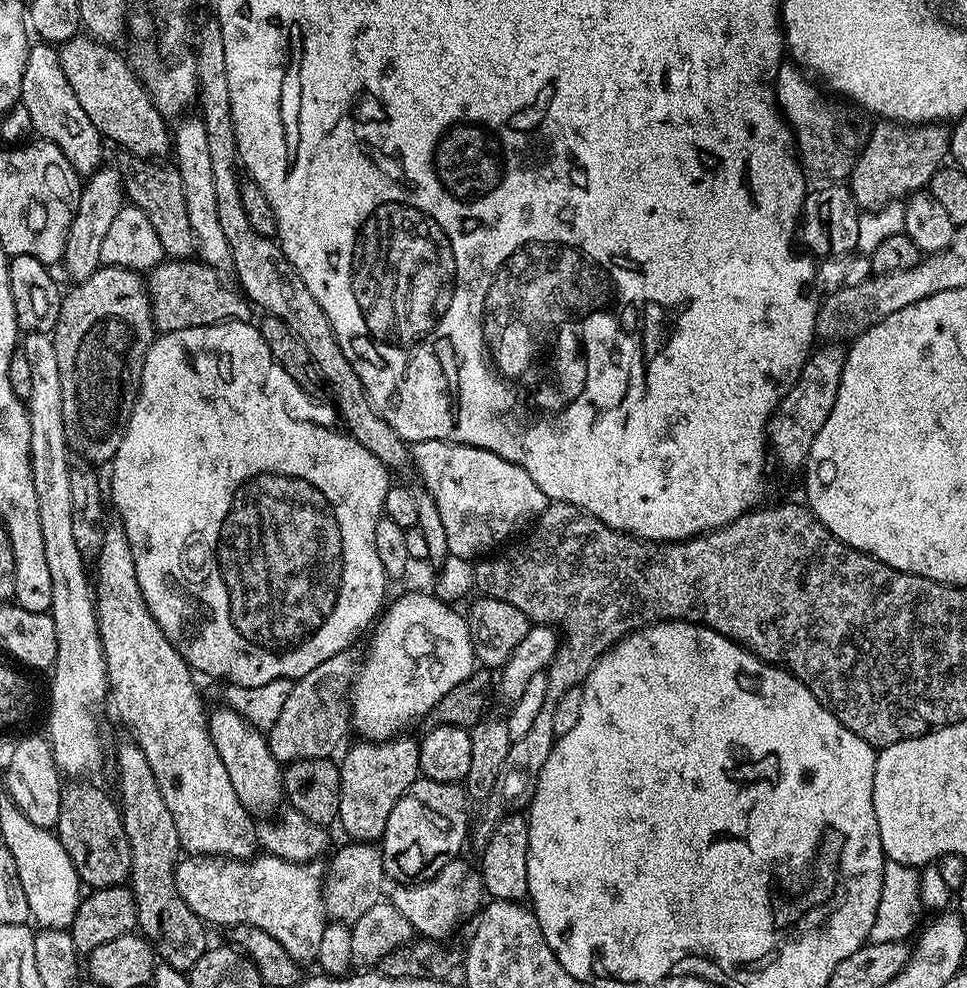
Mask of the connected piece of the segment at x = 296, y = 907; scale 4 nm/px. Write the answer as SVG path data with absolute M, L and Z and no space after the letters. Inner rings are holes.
M257 854L247 860L189 855L177 863L175 874L178 894L205 925L247 924L250 928L266 930L301 966L311 965L318 958L326 923L324 864L299 864L267 854Z

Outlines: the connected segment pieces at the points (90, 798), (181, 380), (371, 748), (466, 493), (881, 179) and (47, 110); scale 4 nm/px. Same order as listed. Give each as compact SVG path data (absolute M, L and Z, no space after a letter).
M74 782L62 789L62 804L55 832L74 862L83 885L91 889L117 887L125 883L132 870L129 839L117 803L88 782Z
M231 320L214 326L194 326L186 330L157 335L153 339L150 350L146 354L146 362L142 366L140 395L137 396L136 405L130 414L130 422L126 426L124 437L118 446L116 455L110 461L110 469L112 468L112 504L116 507L117 514L120 515L119 527L124 529L126 538L130 542L130 550L134 554L134 574L138 574L138 586L142 590L142 598L146 598L146 606L150 610L150 614L154 614L154 622L158 622L162 634L166 634L166 638L174 646L174 650L178 650L178 654L182 654L182 658L187 662L193 673L205 672L206 675L217 676L218 679L224 680L223 682L228 684L237 684L247 688L266 686L266 682L274 682L275 680L295 682L300 676L308 674L310 670L321 665L328 658L351 649L356 644L354 643L355 640L364 631L367 633L373 627L377 617L381 615L386 604L386 601L384 602L384 591L390 587L382 570L382 562L378 558L378 550L374 550L374 526L382 519L384 499L390 487L390 481L388 481L389 468L382 462L378 462L378 458L374 458L374 454L370 454L370 450L361 448L355 440L346 438L343 431L336 433L332 428L323 428L322 425L311 424L308 420L295 420L286 409L275 408L272 405L271 398L264 393L264 360L266 361L266 338L262 338L259 327L248 320Z
M400 734L388 740L375 742L356 742L352 749L345 754L340 765L340 797L338 798L338 824L344 827L344 832L352 842L380 842L384 839L386 821L394 811L394 806L410 790L415 780L421 779L420 774L420 745L415 739Z
M427 440L411 445L410 460L414 468L416 464L416 472L424 483L423 491L432 495L438 506L438 514L442 514L449 553L464 560L472 562L477 558L487 557L493 550L501 547L499 544L503 540L510 539L523 524L531 525L550 503L548 496L538 490L534 478L530 478L530 474L526 474L522 466L506 462L506 458L490 450L482 450L469 444L451 444L445 440Z
M880 122L877 125L869 136L867 133L850 177L852 199L860 210L875 210L927 189L933 174L942 167L950 152L950 132L943 123L905 126Z
M43 42L33 43L29 47L26 70L22 74L20 104L30 113L33 133L41 141L58 146L58 150L66 154L70 166L74 166L77 176L89 178L97 172L102 164L101 134L90 122L90 118L86 118L86 110L82 110L78 98L74 98L74 90L70 90L70 82L66 82L66 74L55 47Z

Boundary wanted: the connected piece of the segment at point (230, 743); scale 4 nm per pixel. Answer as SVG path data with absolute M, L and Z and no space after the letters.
M220 706L216 713L213 711L209 715L208 733L218 756L222 758L222 766L226 766L226 774L230 774L238 802L242 802L246 811L253 814L264 816L275 813L285 799L284 768L271 752L267 735L227 706Z

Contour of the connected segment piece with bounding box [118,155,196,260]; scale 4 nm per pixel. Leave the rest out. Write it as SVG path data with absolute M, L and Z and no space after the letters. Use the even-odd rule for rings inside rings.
M125 155L124 165L119 165L123 177L123 195L135 207L150 218L150 226L158 234L158 242L162 242L165 257L177 260L189 259L196 252L196 236L192 233L190 217L186 214L186 198L182 194L180 175L175 170L168 172L159 168L159 163L151 160L137 160L135 156ZM132 199L132 200L130 200Z

